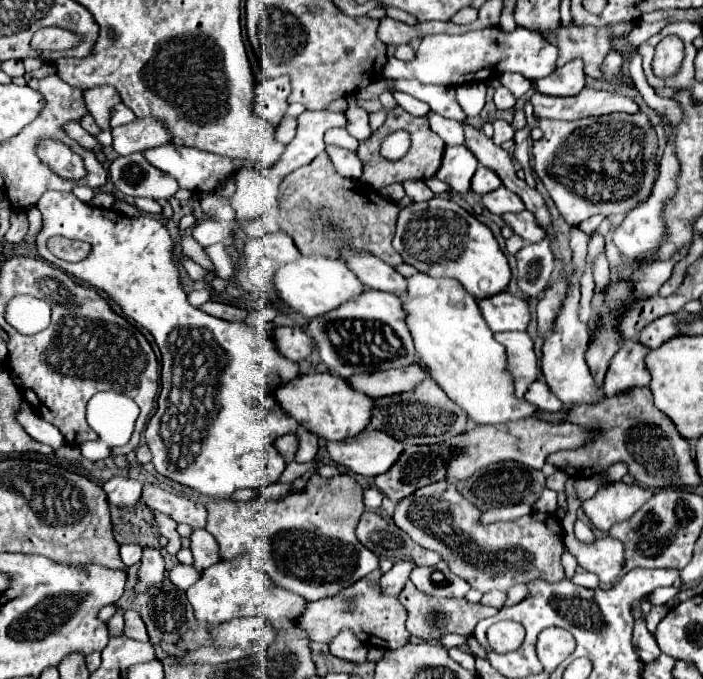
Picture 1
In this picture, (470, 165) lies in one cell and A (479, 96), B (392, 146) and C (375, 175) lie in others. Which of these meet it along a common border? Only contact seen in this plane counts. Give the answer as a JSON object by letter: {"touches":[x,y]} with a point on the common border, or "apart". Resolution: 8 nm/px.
{"A":"apart","B":"apart","C":{"touches":[441,161]}}

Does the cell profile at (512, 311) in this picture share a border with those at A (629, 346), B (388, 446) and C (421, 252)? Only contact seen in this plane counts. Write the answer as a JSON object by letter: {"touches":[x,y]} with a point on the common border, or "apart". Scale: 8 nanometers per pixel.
{"A":"apart","B":"apart","C":{"touches":[492,295]}}

